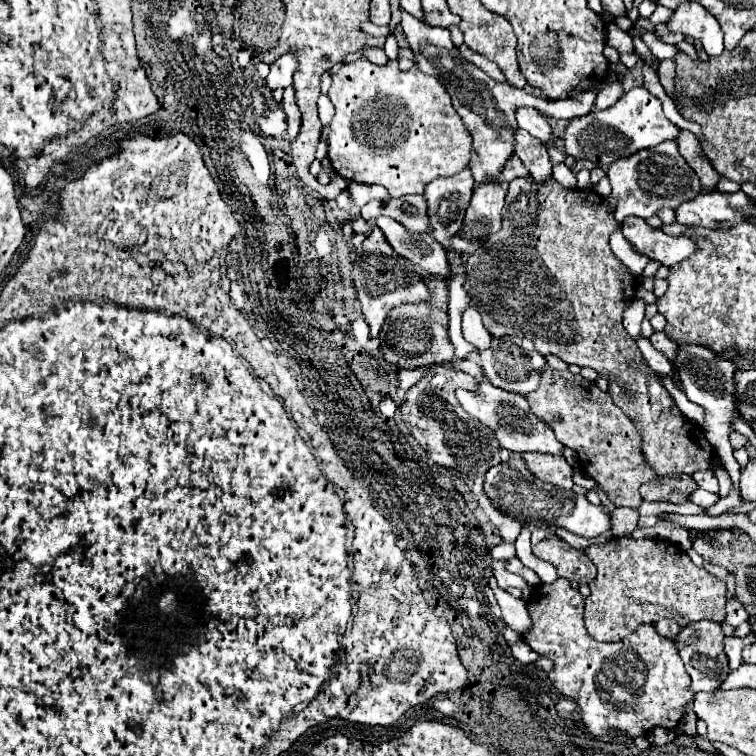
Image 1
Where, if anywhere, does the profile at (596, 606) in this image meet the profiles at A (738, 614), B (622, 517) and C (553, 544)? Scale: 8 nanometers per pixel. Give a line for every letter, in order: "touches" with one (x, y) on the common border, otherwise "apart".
A: touches (725, 609)
B: touches (621, 536)
C: touches (593, 563)

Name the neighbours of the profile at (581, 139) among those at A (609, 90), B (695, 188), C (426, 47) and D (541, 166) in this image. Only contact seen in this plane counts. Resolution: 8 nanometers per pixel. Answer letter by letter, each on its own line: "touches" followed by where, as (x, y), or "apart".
A: touches (610, 105)
B: touches (638, 151)
C: touches (581, 115)
D: apart

